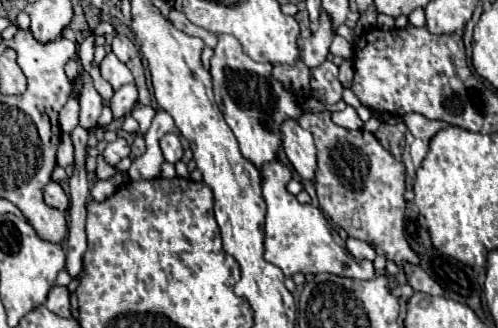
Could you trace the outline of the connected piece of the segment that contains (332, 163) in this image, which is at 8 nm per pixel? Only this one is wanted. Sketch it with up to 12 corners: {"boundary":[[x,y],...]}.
{"boundary":[[303,112],[323,212],[351,238],[419,264],[405,166],[367,130]]}

